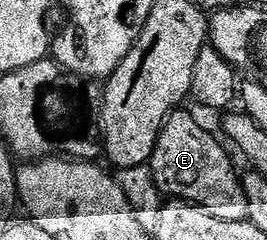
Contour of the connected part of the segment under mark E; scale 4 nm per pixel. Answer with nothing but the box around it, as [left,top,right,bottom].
[150,109,250,222]

